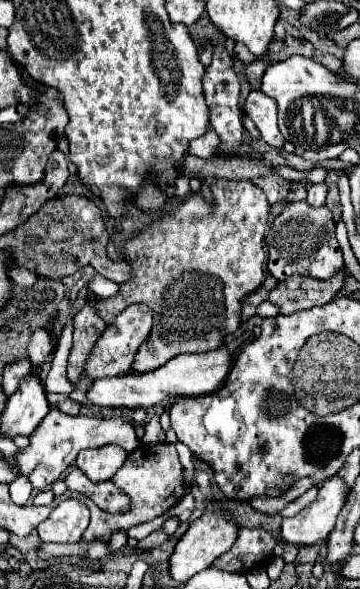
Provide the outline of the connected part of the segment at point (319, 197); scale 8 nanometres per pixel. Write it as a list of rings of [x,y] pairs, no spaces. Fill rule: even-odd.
[[[311,185],[307,187],[307,203],[313,207],[321,207],[325,205],[325,195],[327,195],[327,185]]]

